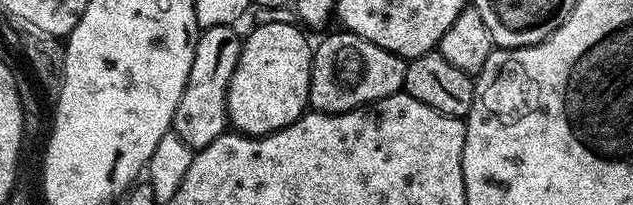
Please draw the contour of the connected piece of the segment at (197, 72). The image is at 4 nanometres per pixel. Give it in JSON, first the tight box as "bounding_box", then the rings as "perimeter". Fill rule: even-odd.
{"bounding_box":[171,23,241,149],"perimeter":[[[212,23],[199,34],[194,47],[194,63],[190,63],[190,75],[186,75],[186,87],[178,107],[174,107],[174,119],[171,132],[193,149],[204,149],[218,135],[229,128],[228,124],[228,88],[230,79],[234,79],[234,67],[238,67],[240,58],[241,34],[236,34],[231,24]]]}

